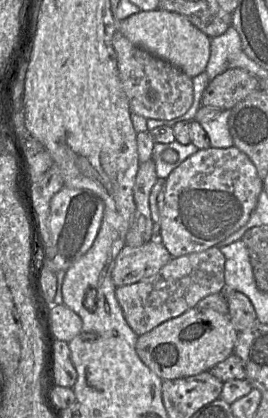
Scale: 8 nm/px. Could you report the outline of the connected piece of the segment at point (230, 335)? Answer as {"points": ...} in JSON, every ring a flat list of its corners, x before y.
{"points":[[193,307,138,337,136,352,140,359,162,380,171,380,210,371,234,353,238,332,229,314]]}

